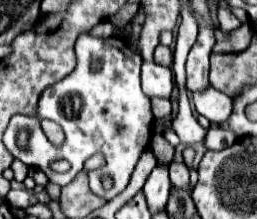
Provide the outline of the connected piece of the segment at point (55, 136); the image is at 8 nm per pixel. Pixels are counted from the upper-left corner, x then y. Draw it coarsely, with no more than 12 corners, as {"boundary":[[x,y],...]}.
{"boundary":[[41,122],[55,146],[63,144],[63,130],[55,122]]}

